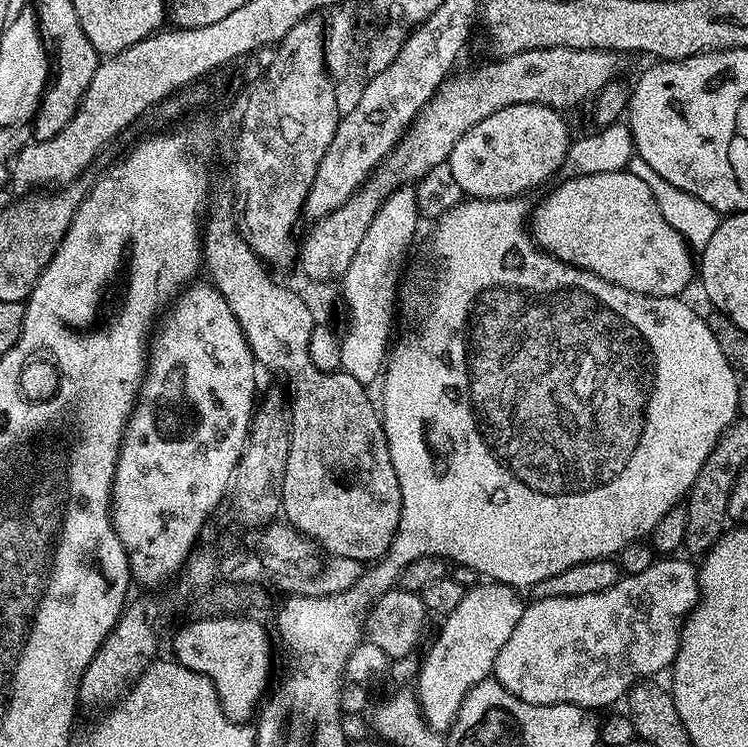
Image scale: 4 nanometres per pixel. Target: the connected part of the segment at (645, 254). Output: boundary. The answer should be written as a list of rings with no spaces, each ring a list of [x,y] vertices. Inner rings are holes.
[[[605,170],[603,172],[595,172],[589,176],[574,176],[563,181],[548,197],[545,198],[544,204],[535,205],[534,211],[530,216],[530,231],[533,240],[540,245],[544,251],[556,257],[563,264],[572,264],[576,268],[581,268],[587,272],[593,272],[598,278],[602,278],[606,282],[614,282],[618,286],[622,286],[632,293],[637,292],[643,296],[674,296],[679,297],[684,294],[688,288],[688,283],[694,280],[694,252],[688,247],[688,244],[682,238],[682,234],[678,234],[678,230],[674,230],[674,226],[670,226],[670,222],[666,222],[666,218],[662,218],[662,214],[658,210],[658,206],[654,202],[654,198],[650,194],[650,186],[646,186],[646,182],[642,182],[642,178],[638,178],[634,173],[627,170]]]

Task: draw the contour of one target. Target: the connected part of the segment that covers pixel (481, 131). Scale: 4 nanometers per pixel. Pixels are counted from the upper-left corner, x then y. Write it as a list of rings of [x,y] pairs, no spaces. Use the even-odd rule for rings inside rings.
[[[519,104],[506,106],[506,110],[498,110],[498,114],[490,114],[490,118],[482,118],[482,122],[466,130],[466,134],[454,142],[454,150],[446,161],[463,195],[477,200],[520,198],[528,194],[524,192],[546,183],[555,172],[559,173],[564,167],[570,143],[568,124],[560,116],[563,115],[557,109],[547,108],[544,104]]]

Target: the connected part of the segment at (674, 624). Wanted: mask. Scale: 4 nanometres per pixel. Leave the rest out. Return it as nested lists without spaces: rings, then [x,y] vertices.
[[[657,558],[648,569],[642,570],[642,574],[621,575],[620,581],[614,586],[610,586],[610,590],[602,590],[598,594],[582,594],[570,598],[533,599],[532,604],[529,603],[525,607],[522,618],[518,618],[518,626],[514,626],[514,634],[510,634],[506,646],[502,646],[502,650],[498,650],[498,658],[492,667],[492,676],[506,690],[510,690],[510,694],[522,698],[522,702],[531,704],[576,704],[580,708],[601,710],[600,708],[614,703],[615,700],[623,701],[627,697],[628,691],[639,680],[659,677],[659,672],[667,673],[671,669],[674,658],[680,649],[680,639],[684,623],[688,621],[688,613],[693,612],[696,603],[700,601],[700,574],[697,565],[691,559],[688,559],[689,561],[676,559],[680,558]]]

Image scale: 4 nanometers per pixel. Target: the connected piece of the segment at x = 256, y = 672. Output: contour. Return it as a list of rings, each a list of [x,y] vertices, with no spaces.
[[[216,616],[213,620],[192,620],[176,632],[176,652],[174,658],[182,666],[201,672],[212,683],[211,691],[218,694],[220,705],[230,719],[248,722],[257,715],[258,709],[269,691],[268,679],[272,676],[273,637],[256,620],[248,616]]]

